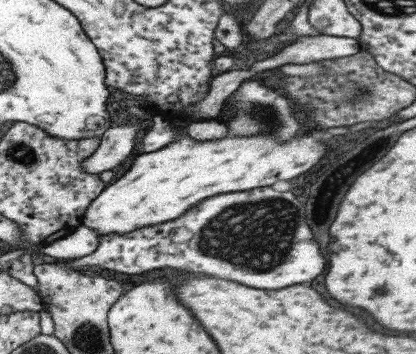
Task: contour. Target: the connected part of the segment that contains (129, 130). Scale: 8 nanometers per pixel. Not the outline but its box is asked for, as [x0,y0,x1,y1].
[83,121,139,175]

